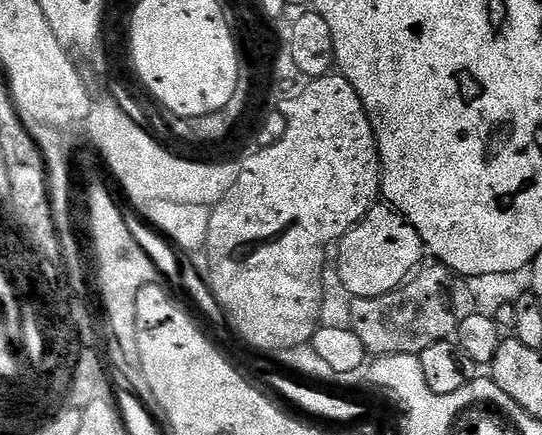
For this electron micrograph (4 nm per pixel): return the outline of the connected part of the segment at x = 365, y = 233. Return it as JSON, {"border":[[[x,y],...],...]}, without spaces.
{"border":[[[384,203],[373,205],[372,210],[349,233],[340,238],[339,248],[340,258],[336,257],[334,262],[337,268],[340,269],[341,281],[345,285],[346,291],[353,298],[377,297],[394,291],[413,273],[426,253],[418,231],[414,231],[414,227],[402,214],[397,213],[395,209]]]}

